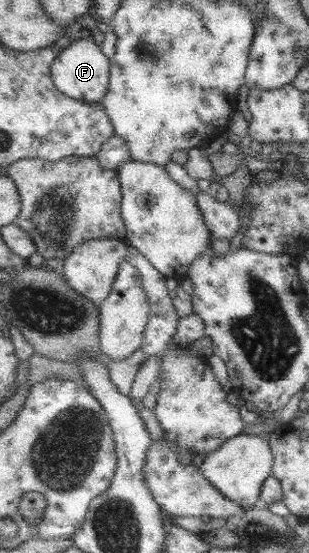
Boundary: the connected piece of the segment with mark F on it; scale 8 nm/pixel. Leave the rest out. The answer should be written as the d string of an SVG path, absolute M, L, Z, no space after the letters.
M80 39L68 49L62 49L60 57L53 66L53 78L56 86L73 99L84 102L102 102L111 89L111 56L102 51L102 47L92 39Z

